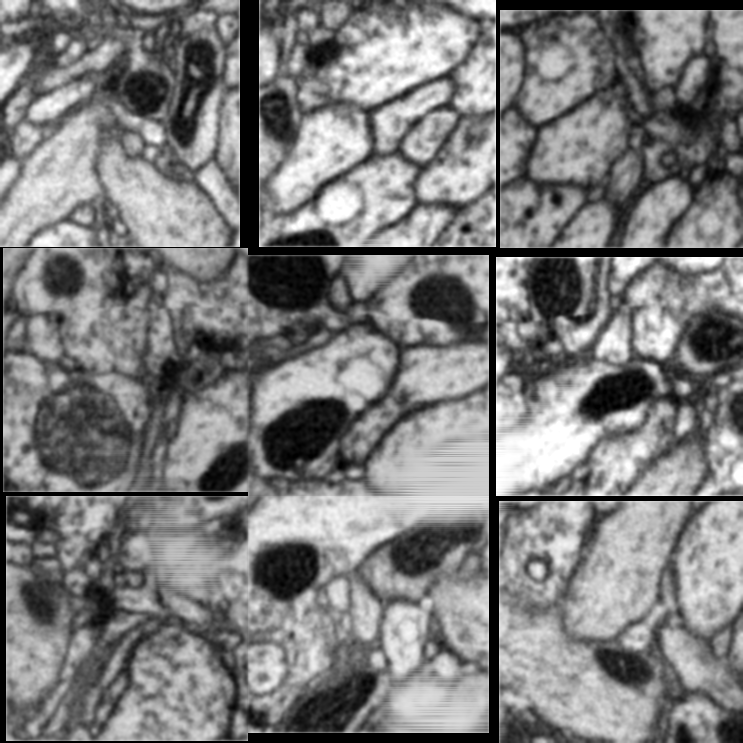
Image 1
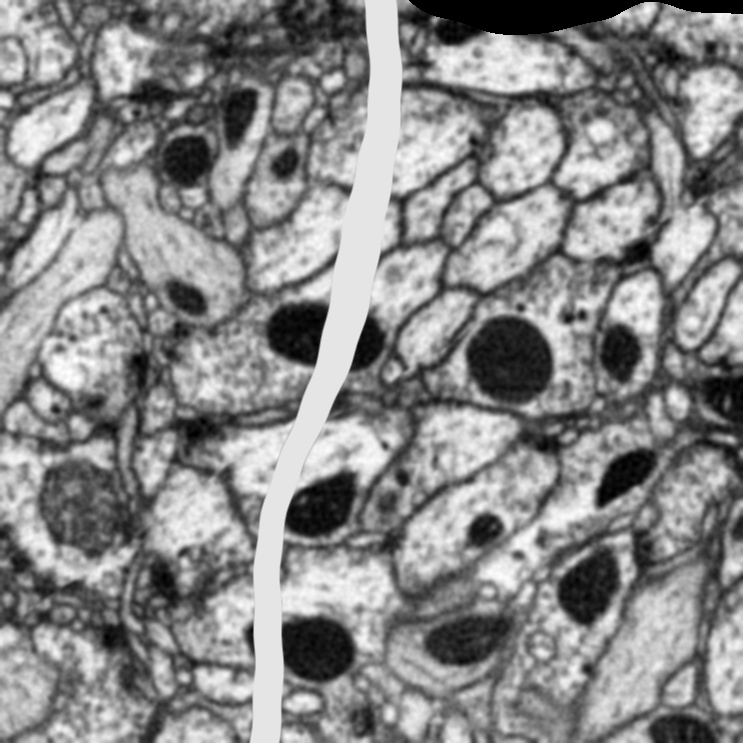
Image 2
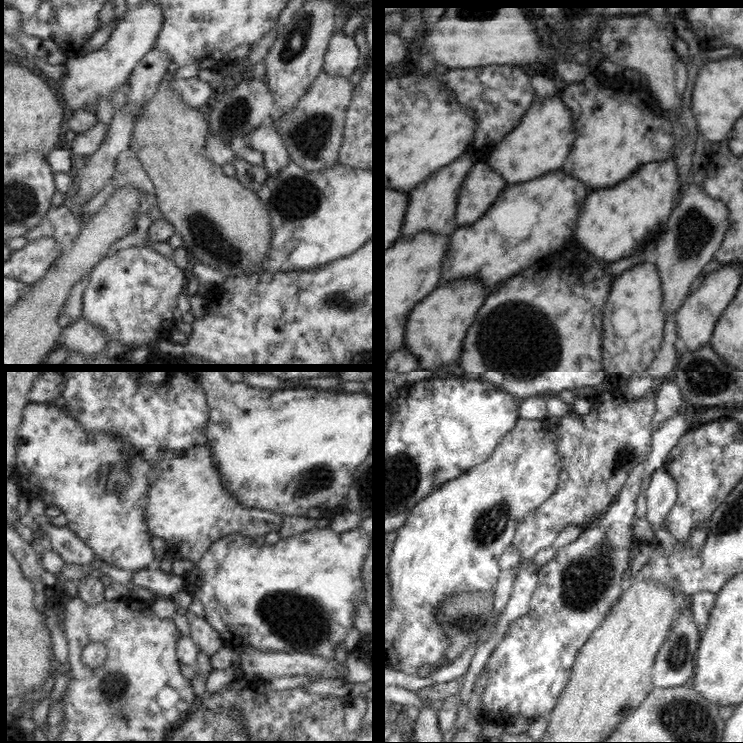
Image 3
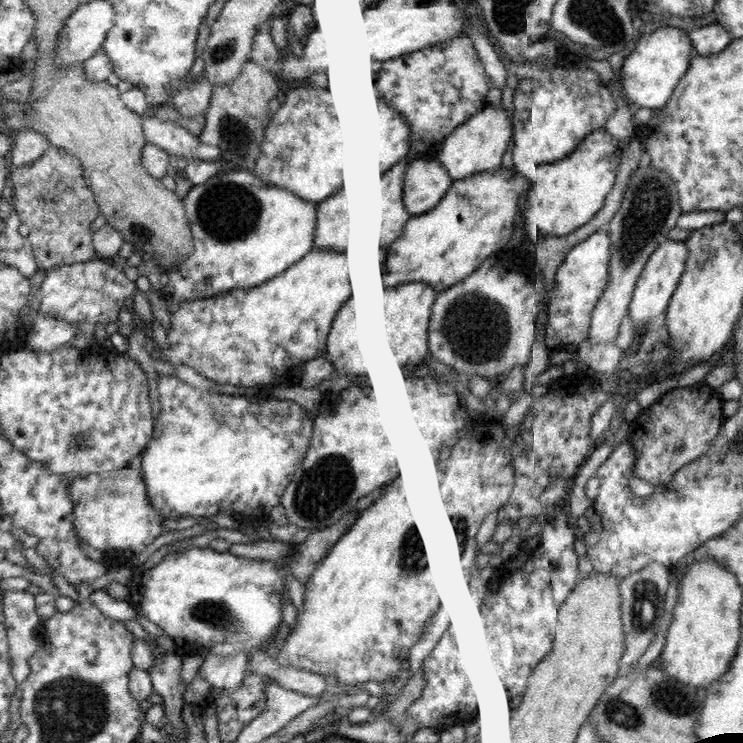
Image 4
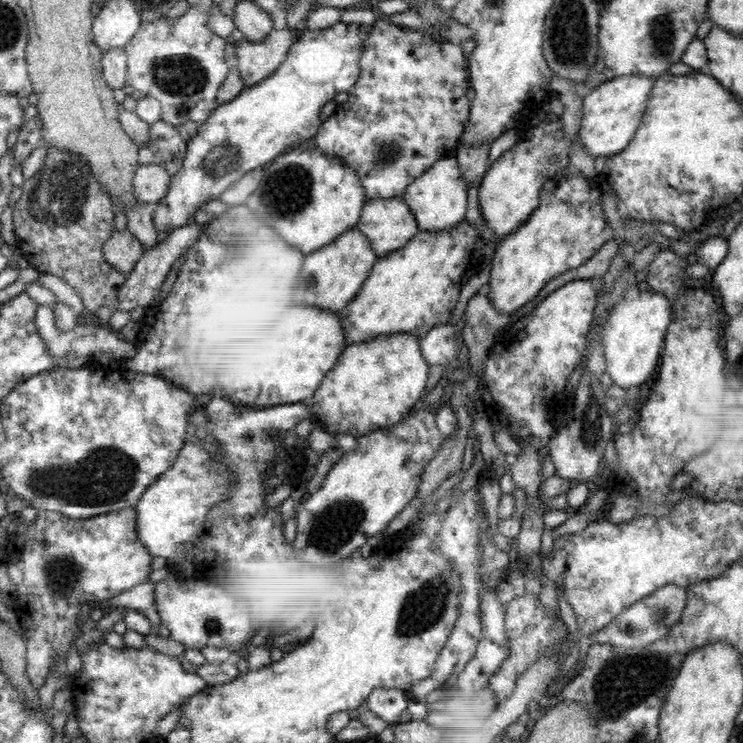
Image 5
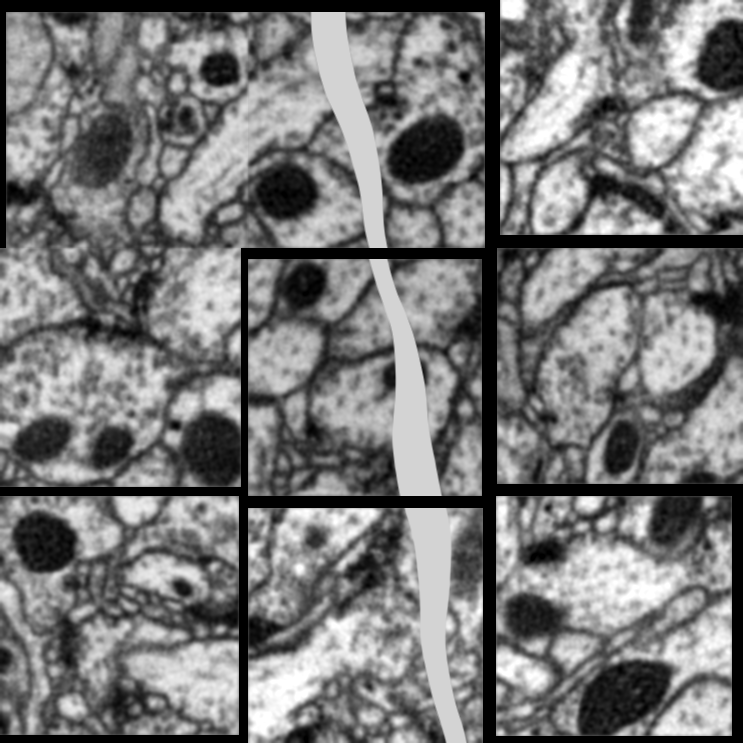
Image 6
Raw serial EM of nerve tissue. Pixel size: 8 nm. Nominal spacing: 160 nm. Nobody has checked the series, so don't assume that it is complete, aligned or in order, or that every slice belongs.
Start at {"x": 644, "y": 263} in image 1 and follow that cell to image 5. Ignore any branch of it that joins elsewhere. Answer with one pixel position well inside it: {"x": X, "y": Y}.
{"x": 632, "y": 339}

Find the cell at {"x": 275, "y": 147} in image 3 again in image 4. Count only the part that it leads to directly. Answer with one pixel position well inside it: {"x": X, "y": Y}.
{"x": 175, "y": 138}

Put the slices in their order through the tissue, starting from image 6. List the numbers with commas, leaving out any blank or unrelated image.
6, 5, 4, 3, 2, 1

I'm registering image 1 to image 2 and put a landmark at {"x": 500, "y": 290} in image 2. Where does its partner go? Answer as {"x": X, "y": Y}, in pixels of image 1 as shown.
{"x": 458, "y": 218}

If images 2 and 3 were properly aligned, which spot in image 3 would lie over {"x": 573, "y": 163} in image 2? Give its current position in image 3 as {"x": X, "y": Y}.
{"x": 597, "y": 140}

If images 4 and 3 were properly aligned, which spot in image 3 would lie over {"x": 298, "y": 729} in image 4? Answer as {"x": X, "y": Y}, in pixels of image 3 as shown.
{"x": 345, "y": 723}

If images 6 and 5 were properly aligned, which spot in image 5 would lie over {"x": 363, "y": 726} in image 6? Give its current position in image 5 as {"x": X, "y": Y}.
{"x": 391, "y": 721}

